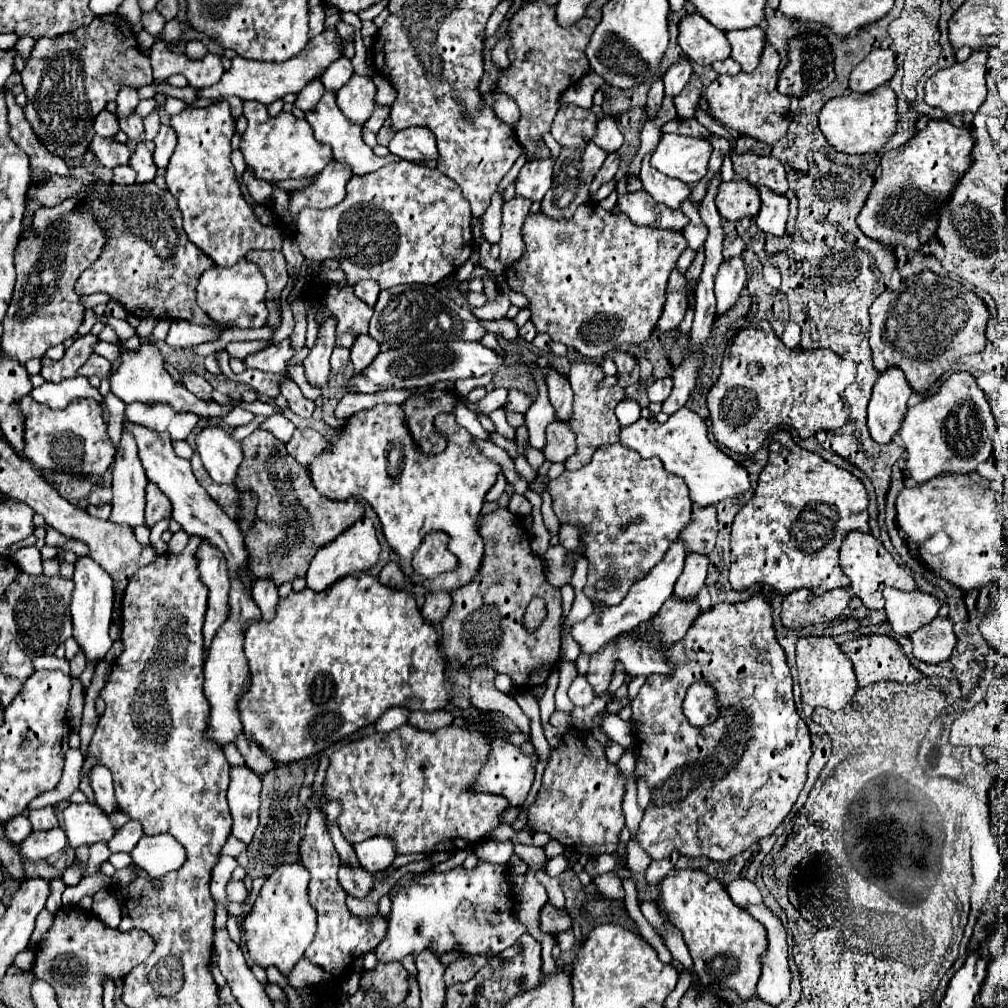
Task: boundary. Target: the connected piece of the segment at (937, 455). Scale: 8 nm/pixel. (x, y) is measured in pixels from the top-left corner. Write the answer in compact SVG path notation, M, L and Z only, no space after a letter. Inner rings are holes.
M956 372L934 396L908 408L900 428L904 450L908 454L908 474L922 484L944 472L974 472L978 464L990 458L994 434L996 422L984 392L968 372Z

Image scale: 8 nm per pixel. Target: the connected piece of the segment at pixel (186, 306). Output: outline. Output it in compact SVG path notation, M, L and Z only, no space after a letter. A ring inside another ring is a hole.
M72 168L72 178L52 176L38 188L32 186L28 194L40 200L44 206L58 206L64 198L82 190L90 182L96 184L96 192L84 202L92 212L98 214L98 222L106 226L108 244L104 254L80 276L76 282L76 292L80 296L106 292L136 318L188 320L210 326L210 318L196 304L196 282L214 262L186 238L182 214L178 210L176 198L168 190L160 190L154 182L132 186L106 184L88 174L84 168ZM168 312L174 314L168 316Z

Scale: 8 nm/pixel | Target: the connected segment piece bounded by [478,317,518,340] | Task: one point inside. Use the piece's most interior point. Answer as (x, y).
(505, 326)

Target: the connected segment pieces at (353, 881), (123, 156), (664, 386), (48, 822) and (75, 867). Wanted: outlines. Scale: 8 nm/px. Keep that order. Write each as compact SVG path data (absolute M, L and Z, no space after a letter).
M342 862L340 870L338 870L338 880L340 880L340 886L344 888L344 892L348 892L350 896L356 896L356 898L364 898L372 888L374 876L362 868L350 868Z
M94 136L90 150L94 150L94 154L98 156L98 160L106 166L106 168L116 168L120 164L128 164L130 160L130 150L126 144L116 142L114 138L102 138L102 136Z
M664 378L648 386L650 402L664 402L670 396L670 392L672 392L672 378Z
M46 806L40 810L30 810L28 820L32 822L34 830L48 830L48 828L54 828L58 824L56 810L52 806Z
M75 859L69 867L67 867L62 878L67 886L75 886L81 881L82 875L80 871L80 863L77 859Z

